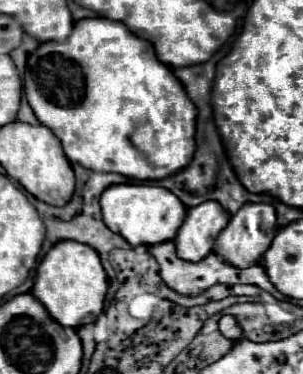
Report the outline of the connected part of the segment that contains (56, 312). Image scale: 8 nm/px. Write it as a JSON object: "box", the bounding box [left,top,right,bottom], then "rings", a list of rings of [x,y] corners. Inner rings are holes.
{"box":[32,243,108,327],"rings":[[[56,243],[36,271],[32,295],[46,307],[46,311],[66,327],[80,327],[94,323],[104,309],[104,297],[108,291],[108,277],[100,263],[98,253],[84,243]]]}

